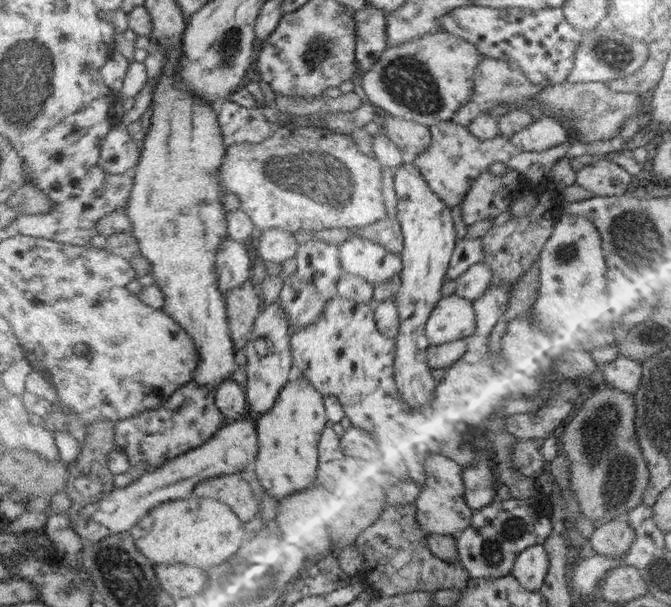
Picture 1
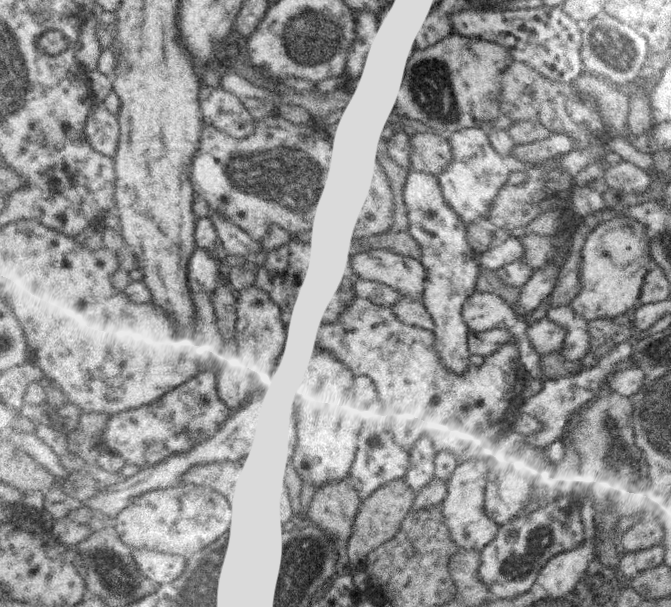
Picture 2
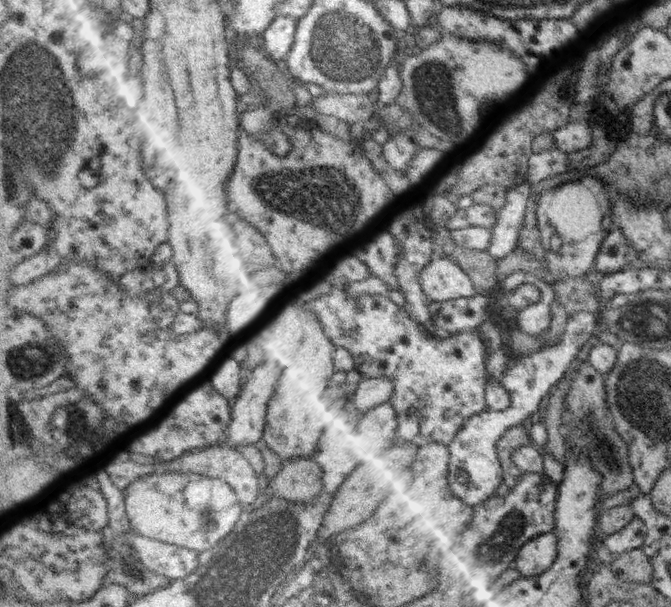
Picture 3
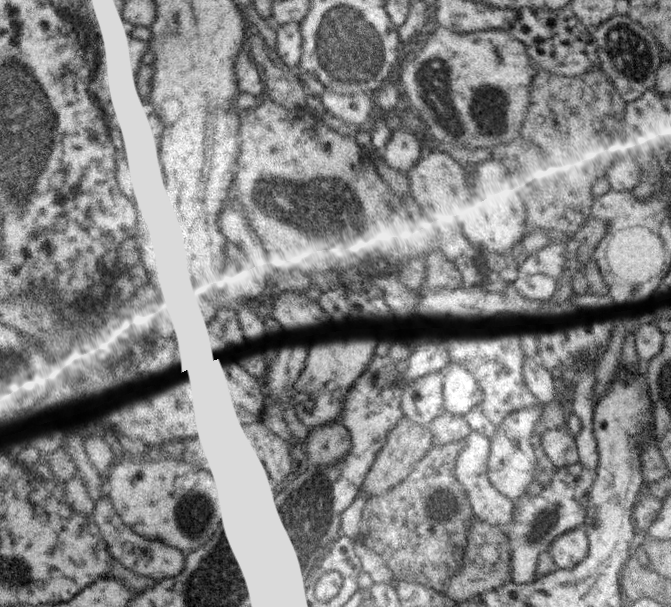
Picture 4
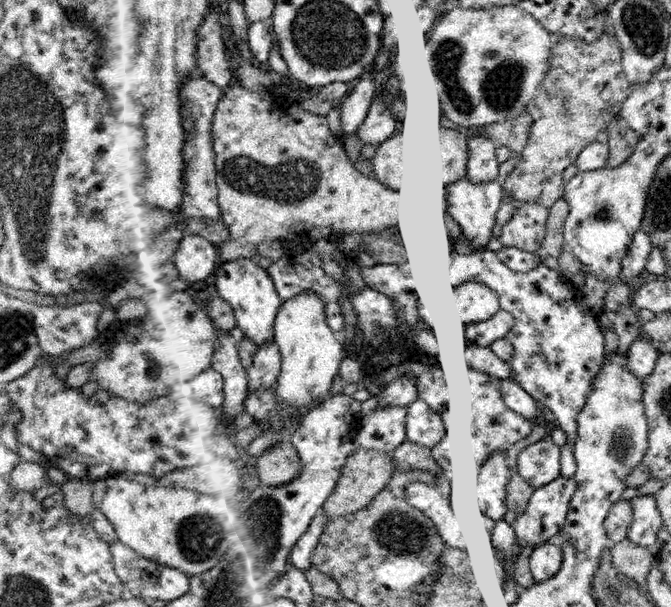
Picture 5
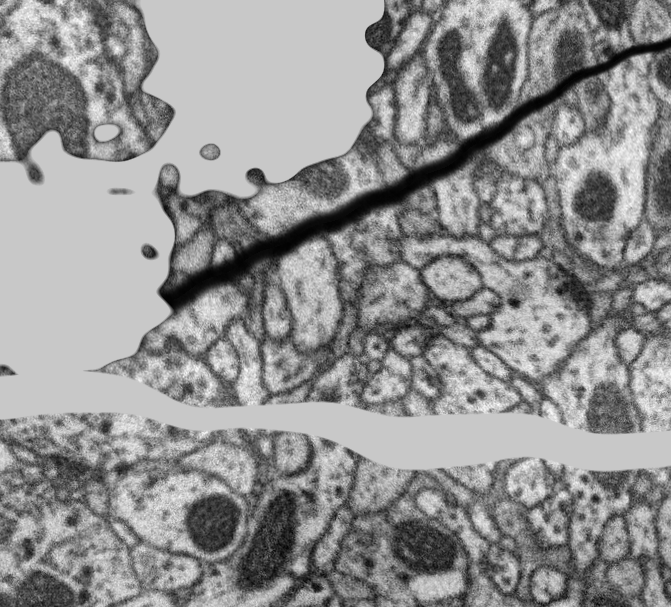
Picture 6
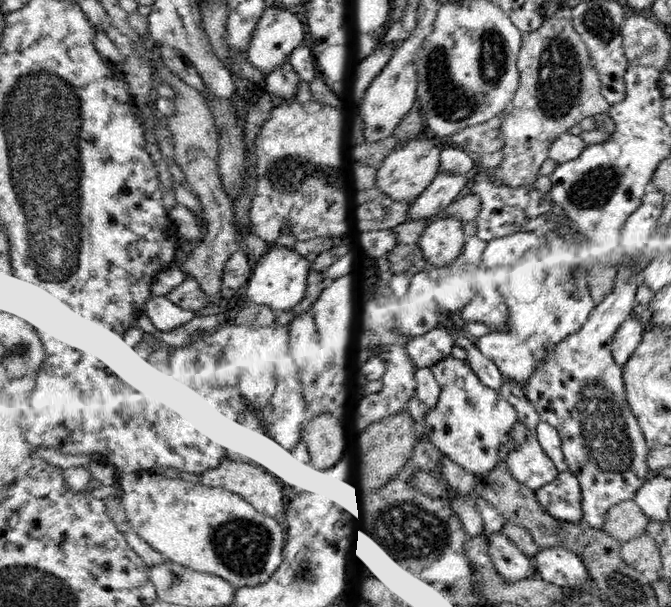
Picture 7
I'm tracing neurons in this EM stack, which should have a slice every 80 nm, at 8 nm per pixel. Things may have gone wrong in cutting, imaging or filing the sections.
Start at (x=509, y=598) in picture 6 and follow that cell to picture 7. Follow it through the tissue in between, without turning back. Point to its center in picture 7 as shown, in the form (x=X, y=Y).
(x=534, y=594)

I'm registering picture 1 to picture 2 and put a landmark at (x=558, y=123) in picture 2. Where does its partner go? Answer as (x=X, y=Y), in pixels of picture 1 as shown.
(x=544, y=120)

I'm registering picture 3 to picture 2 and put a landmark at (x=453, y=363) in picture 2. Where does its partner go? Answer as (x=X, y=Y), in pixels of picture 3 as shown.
(x=421, y=336)

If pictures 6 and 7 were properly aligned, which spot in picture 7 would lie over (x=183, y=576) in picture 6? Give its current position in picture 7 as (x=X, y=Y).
(x=210, y=596)

